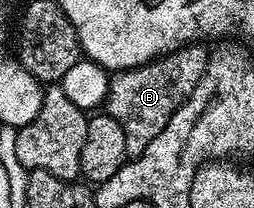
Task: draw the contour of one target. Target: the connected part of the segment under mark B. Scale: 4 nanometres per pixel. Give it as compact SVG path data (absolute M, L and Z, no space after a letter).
M204 43L183 45L150 63L111 74L106 112L109 117L118 119L118 127L122 127L122 135L126 135L126 155L129 159L142 155L147 145L162 132L162 127L170 123L174 111L190 99L194 87L198 87L206 71L209 52L209 46Z

